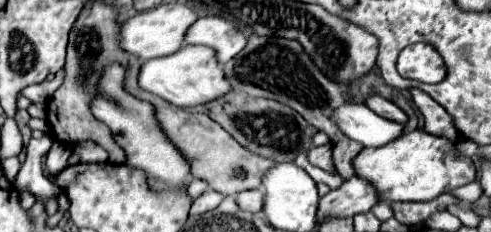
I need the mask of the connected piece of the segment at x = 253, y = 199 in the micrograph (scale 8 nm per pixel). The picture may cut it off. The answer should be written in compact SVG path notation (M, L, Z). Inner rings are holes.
M258 188L258 190L246 190L242 194L236 194L238 198L238 206L242 206L242 210L246 212L262 212L262 204L264 204L264 190Z

